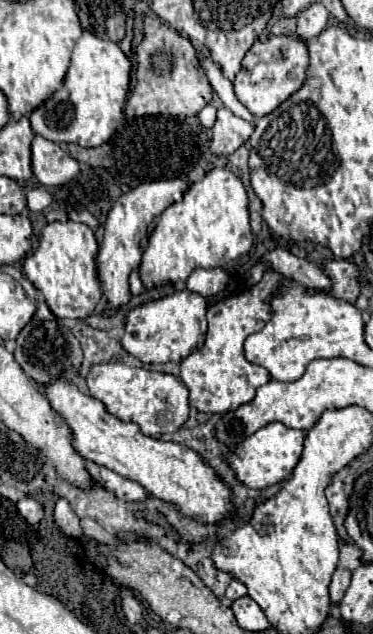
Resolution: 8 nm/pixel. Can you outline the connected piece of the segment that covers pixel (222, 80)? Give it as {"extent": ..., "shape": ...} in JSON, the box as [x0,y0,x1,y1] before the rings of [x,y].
{"extent":[201,56,253,122],"shape":[[[211,56],[201,58],[201,68],[205,70],[205,74],[207,74],[207,78],[209,78],[213,90],[219,94],[219,98],[223,100],[223,104],[225,104],[231,112],[235,112],[237,116],[241,116],[241,118],[245,118],[245,120],[251,122],[253,116],[251,116],[249,110],[235,98],[235,94],[233,94],[233,84],[221,74],[219,66],[211,60]]]}

